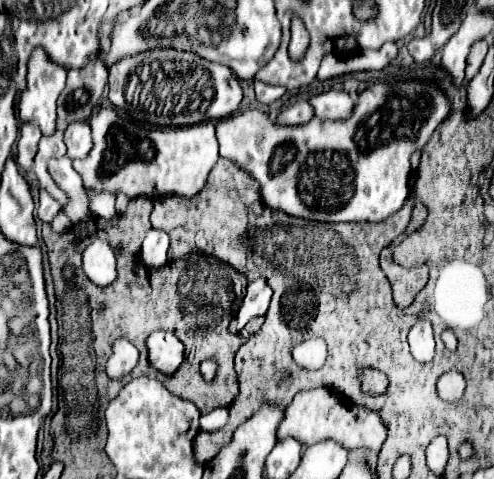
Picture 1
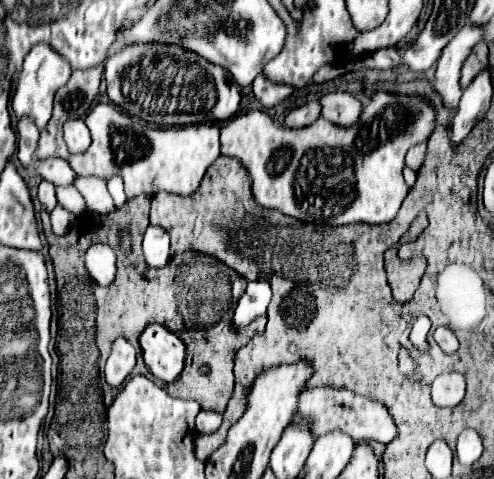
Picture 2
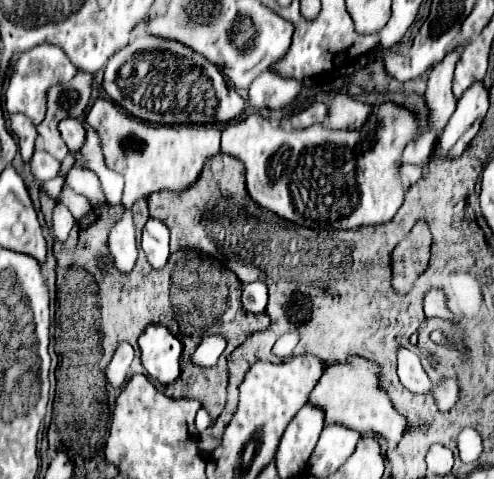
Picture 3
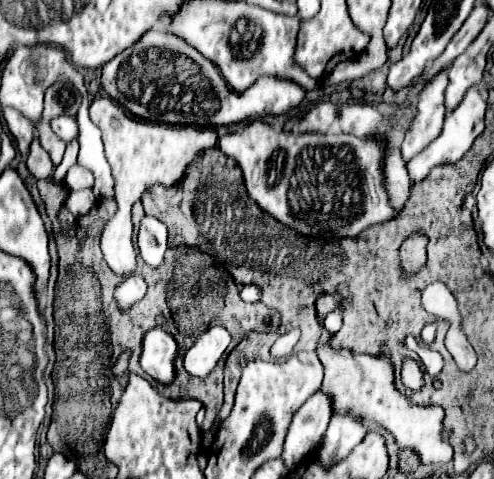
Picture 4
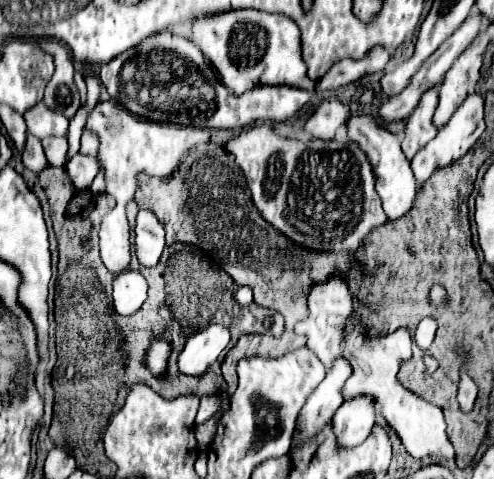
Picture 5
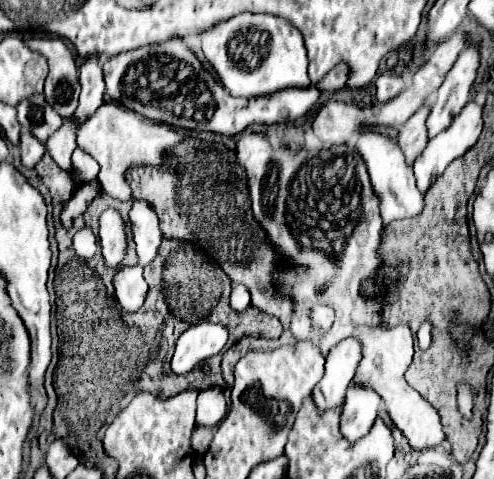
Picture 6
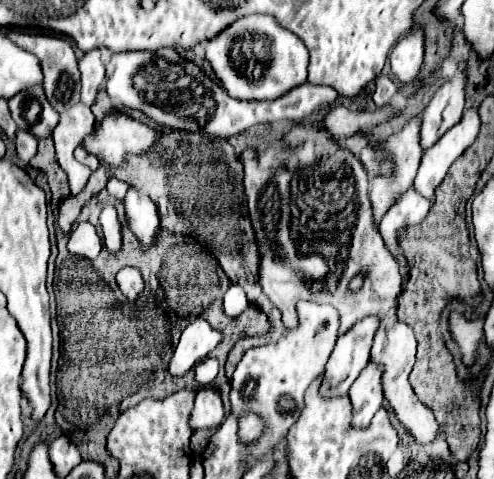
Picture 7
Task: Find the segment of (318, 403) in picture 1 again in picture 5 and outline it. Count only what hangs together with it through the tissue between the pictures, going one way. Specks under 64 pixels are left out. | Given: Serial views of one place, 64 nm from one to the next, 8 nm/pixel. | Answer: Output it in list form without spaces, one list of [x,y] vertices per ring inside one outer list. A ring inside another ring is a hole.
[[[342,278],[326,280],[316,284],[310,290],[308,296],[308,308],[310,316],[308,320],[302,320],[296,324],[296,334],[308,336],[308,348],[322,360],[326,368],[332,368],[332,364],[338,358],[346,358],[352,364],[352,376],[344,382],[342,396],[344,402],[358,398],[358,396],[370,396],[382,414],[382,418],[392,426],[402,442],[402,446],[408,450],[408,454],[414,460],[424,460],[432,456],[440,456],[445,459],[452,459],[455,456],[453,445],[448,440],[446,434],[446,422],[442,408],[436,404],[424,402],[420,396],[404,388],[396,374],[400,370],[400,360],[406,360],[412,356],[412,336],[406,328],[390,334],[390,336],[380,336],[380,338],[368,338],[364,334],[362,326],[356,326],[350,322],[352,314],[352,292]],[[330,314],[340,314],[344,316],[344,324],[340,328],[330,328],[326,318]]]

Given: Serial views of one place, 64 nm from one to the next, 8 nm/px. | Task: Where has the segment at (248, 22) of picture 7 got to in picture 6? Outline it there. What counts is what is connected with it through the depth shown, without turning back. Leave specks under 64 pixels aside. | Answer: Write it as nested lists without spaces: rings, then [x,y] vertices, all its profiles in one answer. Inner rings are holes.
[[[236,14],[200,34],[206,60],[232,96],[262,96],[282,88],[312,86],[306,66],[306,48],[300,30],[274,14]]]

